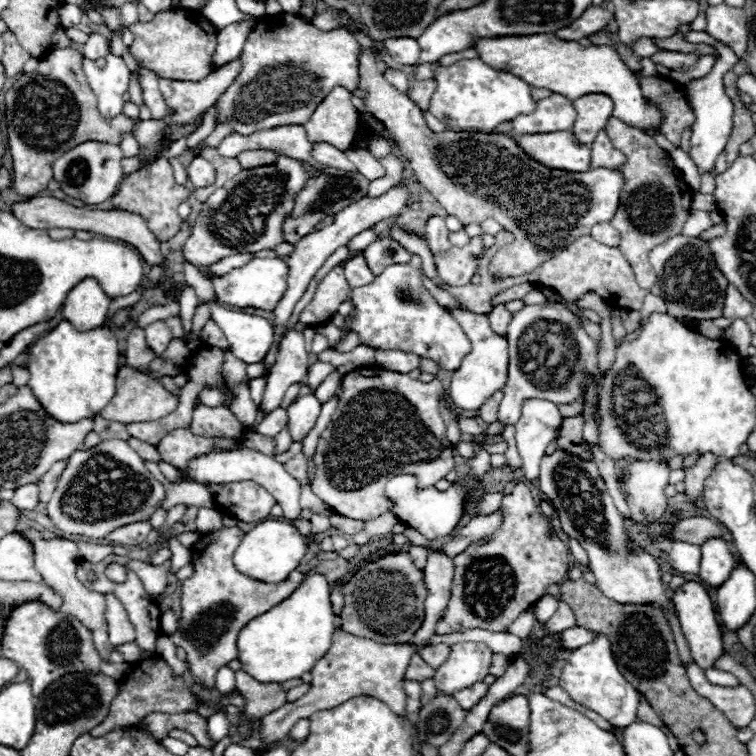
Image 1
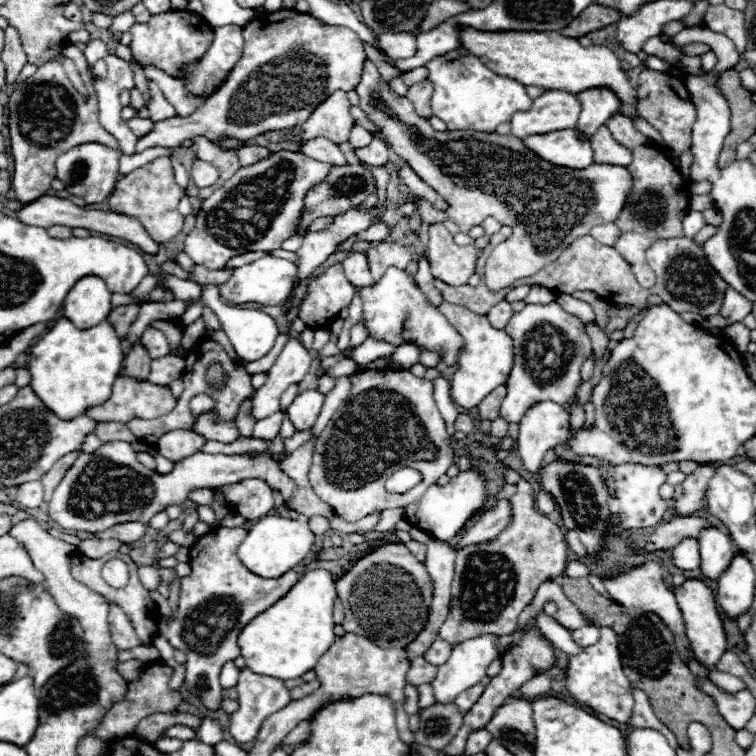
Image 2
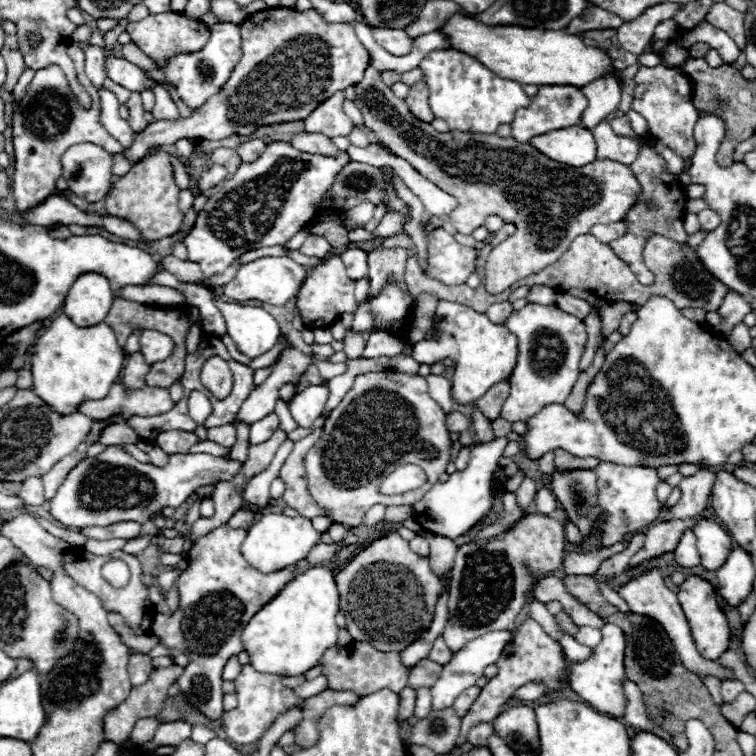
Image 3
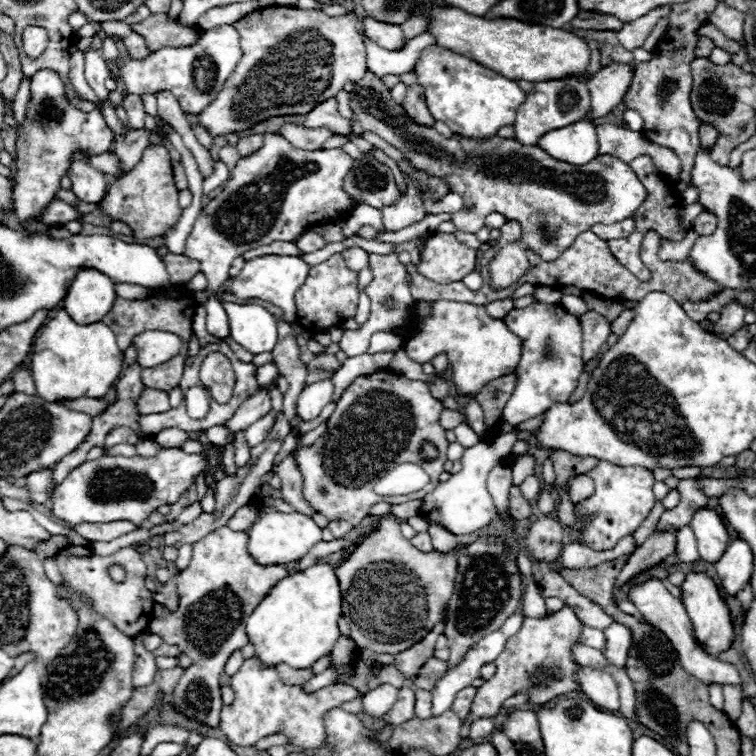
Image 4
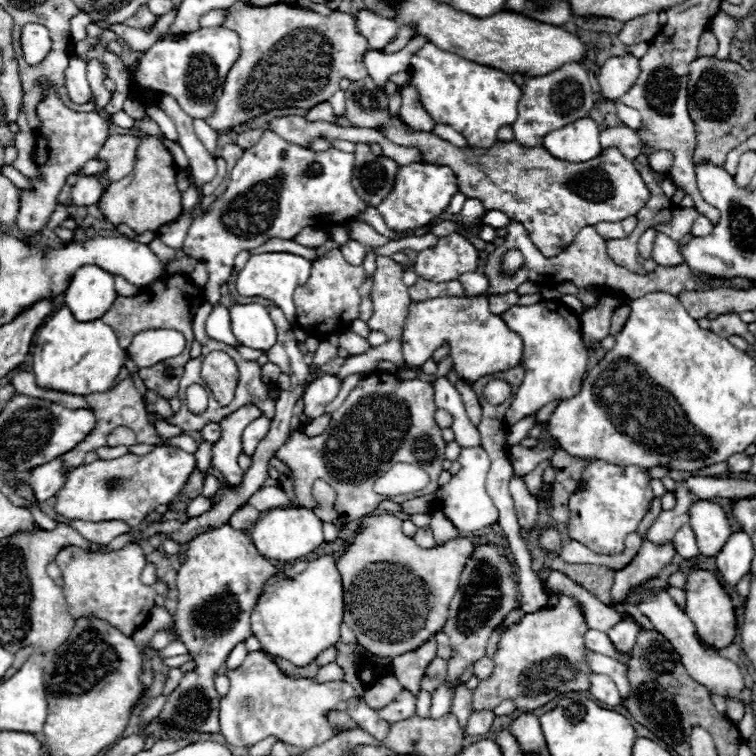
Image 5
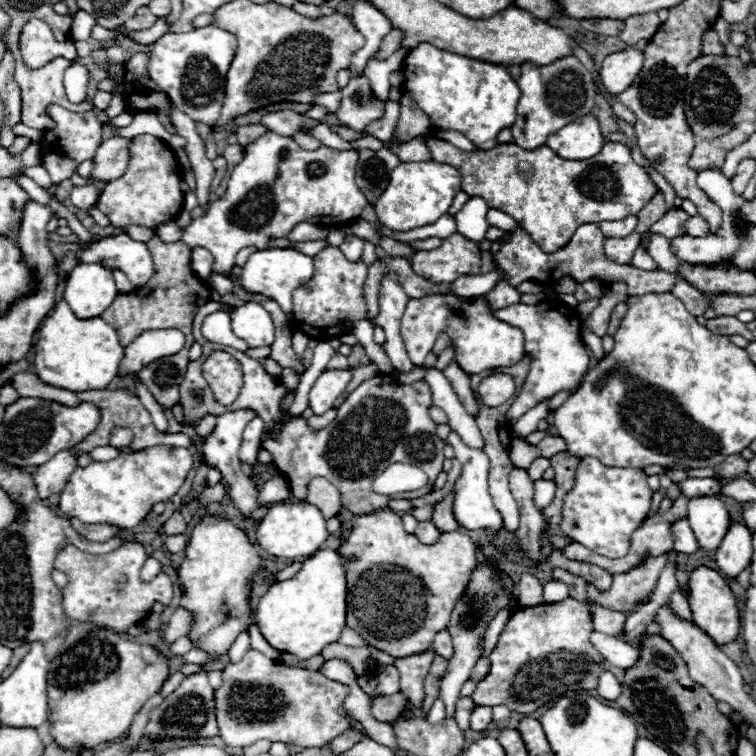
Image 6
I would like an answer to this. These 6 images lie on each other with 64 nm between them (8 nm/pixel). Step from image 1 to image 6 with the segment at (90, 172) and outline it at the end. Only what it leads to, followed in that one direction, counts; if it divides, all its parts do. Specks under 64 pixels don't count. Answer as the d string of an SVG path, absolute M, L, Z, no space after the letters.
M86 184L86 186L74 186L72 192L70 192L70 202L76 206L76 208L82 208L82 210L88 210L90 206L96 204L98 200L98 188L94 184Z

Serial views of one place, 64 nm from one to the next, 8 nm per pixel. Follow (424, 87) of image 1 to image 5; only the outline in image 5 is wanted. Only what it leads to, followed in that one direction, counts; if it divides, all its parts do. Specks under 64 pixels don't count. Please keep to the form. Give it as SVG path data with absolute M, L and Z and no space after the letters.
M412 86L402 88L400 120L402 120L410 130L426 130L426 132L430 132L430 130L434 128L432 118L430 118L428 112L420 106L416 88L412 88Z

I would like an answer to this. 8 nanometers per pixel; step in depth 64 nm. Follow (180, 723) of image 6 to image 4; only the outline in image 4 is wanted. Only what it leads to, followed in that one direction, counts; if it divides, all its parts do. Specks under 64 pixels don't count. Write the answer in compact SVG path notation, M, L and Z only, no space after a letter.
M228 526L206 534L202 540L194 542L192 548L188 568L176 576L180 596L178 610L164 620L152 620L150 630L162 636L166 644L178 644L186 656L194 658L194 664L184 670L184 676L172 692L172 706L184 716L208 728L216 728L222 710L220 674L224 662L236 648L248 644L246 626L242 626L242 622L262 602L268 590L290 572L282 566L262 566L254 562L248 552L246 532L236 532Z

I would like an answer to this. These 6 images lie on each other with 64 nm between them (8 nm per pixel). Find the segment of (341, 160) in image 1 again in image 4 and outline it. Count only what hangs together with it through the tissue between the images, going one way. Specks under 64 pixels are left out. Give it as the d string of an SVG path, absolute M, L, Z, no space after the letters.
M284 124L280 128L280 134L284 138L288 138L288 142L292 142L292 146L302 148L302 150L318 150L328 138L334 136L334 132L330 132L328 128L306 128L302 124Z

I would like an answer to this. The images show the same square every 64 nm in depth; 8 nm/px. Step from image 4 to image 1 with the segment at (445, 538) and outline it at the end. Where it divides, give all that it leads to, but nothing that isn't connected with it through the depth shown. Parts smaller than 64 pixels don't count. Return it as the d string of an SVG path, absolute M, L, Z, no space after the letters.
M428 548L428 562L426 562L424 574L426 574L426 586L428 586L428 598L424 602L426 616L424 616L420 630L412 638L414 646L426 644L436 634L434 632L436 624L438 624L440 616L444 616L444 610L450 600L454 560L434 548Z

